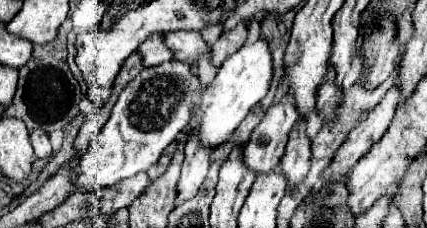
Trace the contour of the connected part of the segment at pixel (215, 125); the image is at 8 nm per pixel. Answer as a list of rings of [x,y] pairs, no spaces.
[[[258,38],[252,44],[244,44],[236,54],[224,60],[214,82],[210,84],[210,88],[206,88],[198,108],[198,124],[202,124],[202,144],[216,148],[228,142],[228,136],[240,126],[248,110],[266,96],[272,76],[274,64],[268,38]]]

